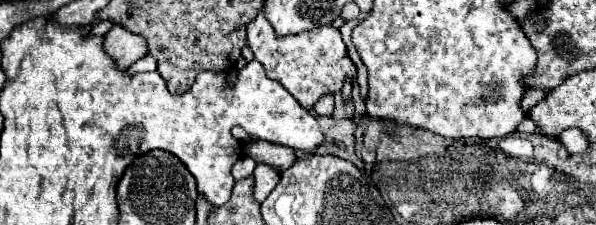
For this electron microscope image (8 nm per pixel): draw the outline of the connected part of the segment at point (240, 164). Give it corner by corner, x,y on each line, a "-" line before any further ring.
242,156
232,168
232,176
234,176
234,180
242,180
242,178
250,176
254,172
254,168
256,168
256,162
250,156

